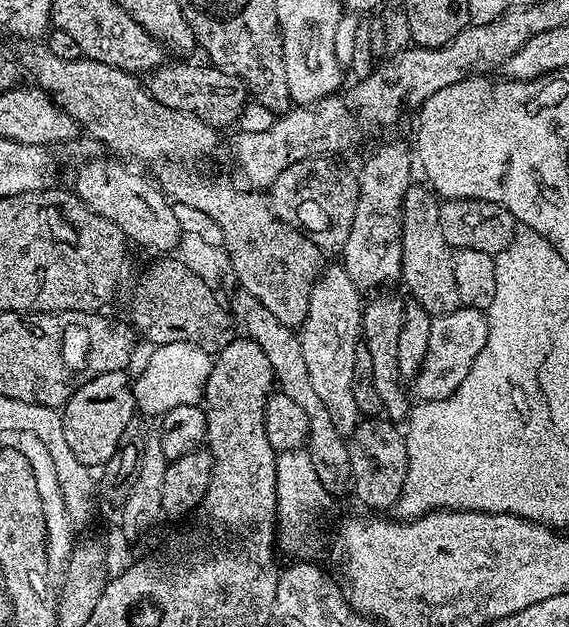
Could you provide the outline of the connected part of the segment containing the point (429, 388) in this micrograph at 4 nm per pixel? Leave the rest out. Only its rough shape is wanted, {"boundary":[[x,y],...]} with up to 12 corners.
{"boundary":[[457,307],[431,318],[428,353],[412,387],[447,399],[488,339],[486,315]]}

